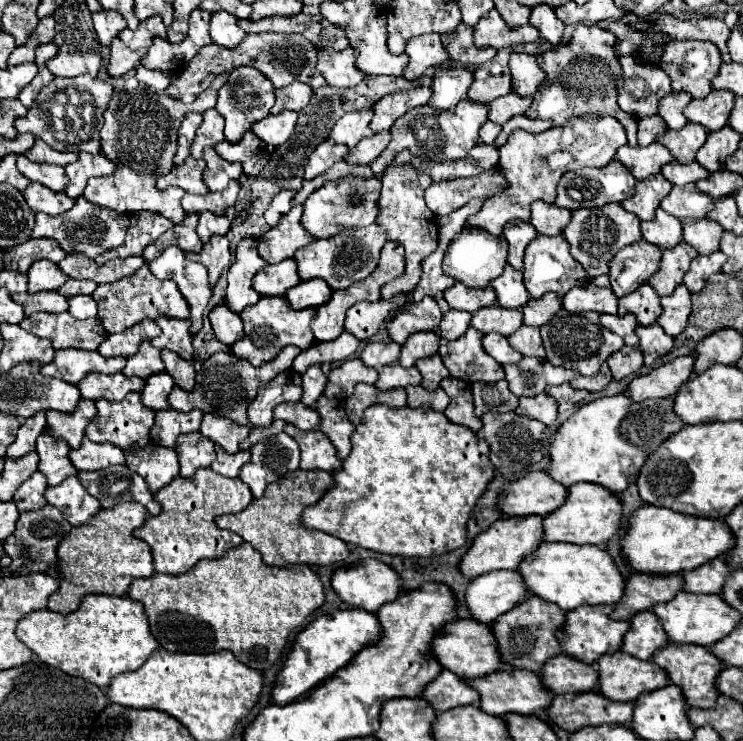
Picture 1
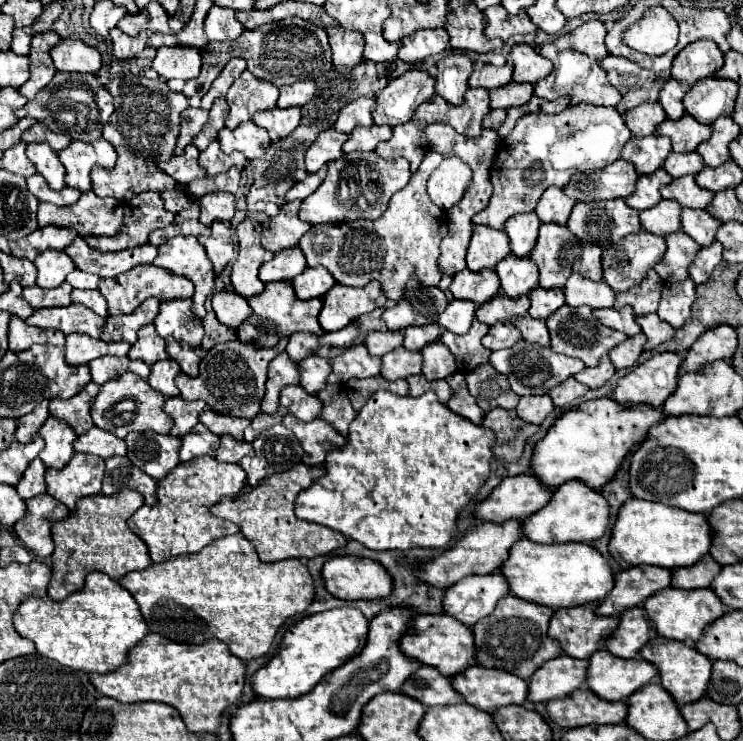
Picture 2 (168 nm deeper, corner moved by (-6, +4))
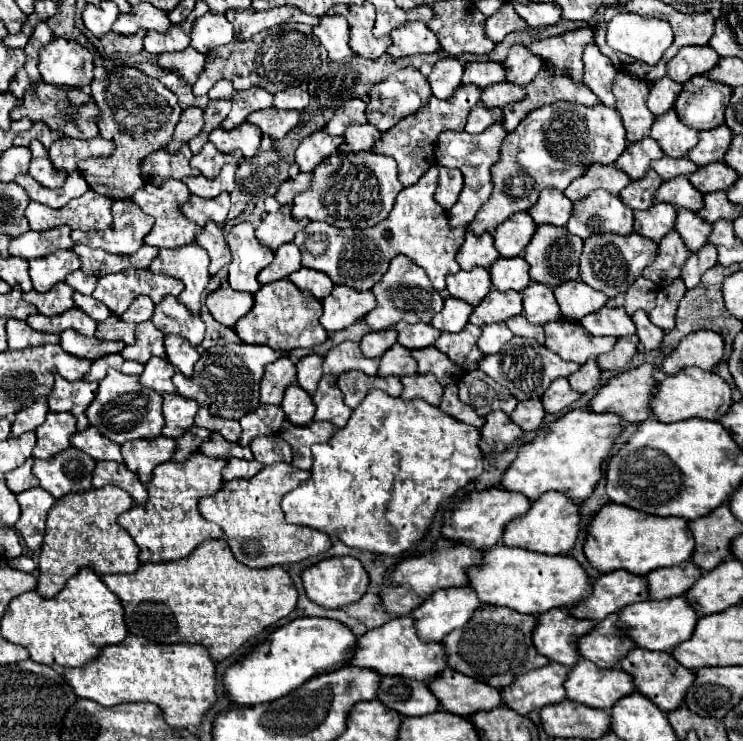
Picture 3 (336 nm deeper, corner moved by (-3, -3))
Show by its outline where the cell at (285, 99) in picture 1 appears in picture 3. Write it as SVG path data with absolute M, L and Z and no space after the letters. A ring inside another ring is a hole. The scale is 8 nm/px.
M294 86L294 88L274 94L274 108L278 110L302 112L306 106L308 106L308 90L304 86Z

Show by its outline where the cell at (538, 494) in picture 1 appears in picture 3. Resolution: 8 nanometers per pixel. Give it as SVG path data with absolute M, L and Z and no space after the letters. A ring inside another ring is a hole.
M486 488L482 492L468 494L466 500L456 504L452 512L452 526L460 532L460 542L466 542L478 550L490 550L502 538L506 524L516 520L520 514L526 514L530 506L532 502L524 494L510 492L506 488Z

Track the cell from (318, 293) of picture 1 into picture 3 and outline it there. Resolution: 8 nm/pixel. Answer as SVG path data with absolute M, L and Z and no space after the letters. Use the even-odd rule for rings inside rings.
M300 268L300 270L296 270L296 272L290 276L290 280L292 280L300 290L310 292L310 294L312 294L314 298L318 298L318 300L326 298L326 296L332 292L332 288L334 288L332 280L330 280L326 274L320 274L318 270L310 270L310 268Z

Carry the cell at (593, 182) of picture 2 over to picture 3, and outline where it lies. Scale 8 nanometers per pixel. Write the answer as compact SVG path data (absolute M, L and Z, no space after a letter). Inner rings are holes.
M594 164L586 170L584 176L576 178L566 190L564 194L576 202L576 200L582 200L586 198L590 192L602 188L614 196L620 196L622 188L626 188L628 184L632 182L632 178L628 178L628 174L624 174L622 170L614 168L614 166L608 166L608 164Z

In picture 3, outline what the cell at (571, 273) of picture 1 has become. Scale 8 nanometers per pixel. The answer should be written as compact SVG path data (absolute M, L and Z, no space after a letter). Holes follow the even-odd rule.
M538 226L536 234L532 236L532 242L526 248L526 262L530 264L530 278L534 278L540 284L546 284L550 288L556 288L564 282L570 280L578 280L580 278L580 266L578 266L578 258L582 254L582 238L576 238L572 234L568 234L568 230L558 228L558 226Z

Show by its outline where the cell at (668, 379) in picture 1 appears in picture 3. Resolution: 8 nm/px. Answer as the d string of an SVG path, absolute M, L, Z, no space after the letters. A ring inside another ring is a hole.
M648 362L614 376L590 402L594 412L614 412L626 422L644 422L652 416L650 402L658 380L652 376L656 364Z

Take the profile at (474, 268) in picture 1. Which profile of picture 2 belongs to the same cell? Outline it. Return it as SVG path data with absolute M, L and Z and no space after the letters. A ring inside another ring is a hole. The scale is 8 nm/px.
M483 225L473 227L471 243L467 249L467 267L471 271L493 269L501 259L511 253L505 231L489 229Z

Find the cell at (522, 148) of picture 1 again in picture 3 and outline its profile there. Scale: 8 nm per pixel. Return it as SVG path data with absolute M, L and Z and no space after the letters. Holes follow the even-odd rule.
M556 102L534 110L510 132L500 148L500 160L492 166L494 190L490 200L480 208L470 224L476 236L492 234L498 224L516 212L526 212L536 204L544 188L566 190L566 186L584 174L590 164L614 164L626 148L626 130L620 114L604 104L578 106L572 102Z

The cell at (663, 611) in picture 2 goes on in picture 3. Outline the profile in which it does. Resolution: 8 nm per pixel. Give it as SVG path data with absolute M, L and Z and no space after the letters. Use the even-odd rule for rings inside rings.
M684 596L668 600L644 600L632 606L626 606L620 612L620 626L626 634L640 646L648 650L674 650L680 642L686 642L694 634L694 626L700 620L700 612Z

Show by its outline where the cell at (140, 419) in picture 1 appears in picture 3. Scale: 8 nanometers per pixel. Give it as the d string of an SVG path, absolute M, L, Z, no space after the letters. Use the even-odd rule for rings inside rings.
M108 370L106 378L100 382L98 394L94 402L88 406L86 416L90 424L108 440L116 444L124 444L128 440L136 438L158 438L164 428L162 418L162 396L154 390L142 388L138 382L138 376L126 376L118 370Z

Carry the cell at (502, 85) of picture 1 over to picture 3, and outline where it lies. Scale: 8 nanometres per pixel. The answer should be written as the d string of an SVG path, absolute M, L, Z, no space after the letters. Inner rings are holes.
M470 62L466 64L462 84L474 84L480 90L504 82L504 66L498 62Z

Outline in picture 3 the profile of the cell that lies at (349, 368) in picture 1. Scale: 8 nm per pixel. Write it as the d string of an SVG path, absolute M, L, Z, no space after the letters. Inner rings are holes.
M342 342L334 346L324 358L324 374L340 376L348 370L362 370L368 376L378 374L378 360L366 358L356 342Z

